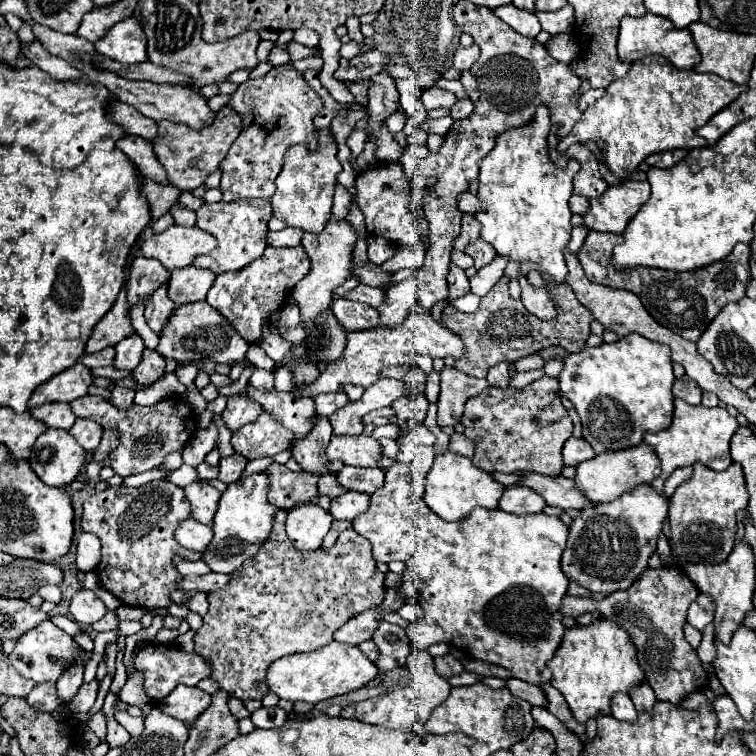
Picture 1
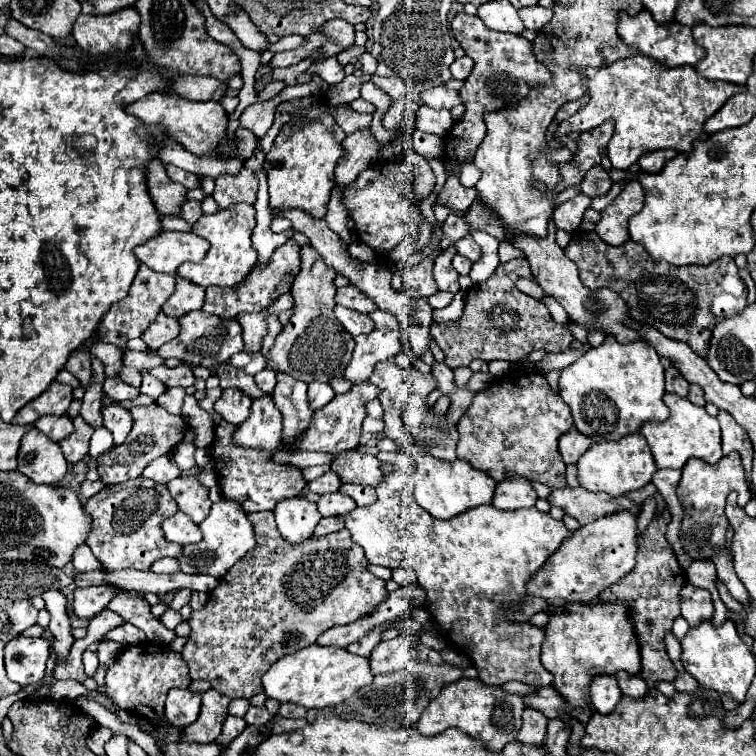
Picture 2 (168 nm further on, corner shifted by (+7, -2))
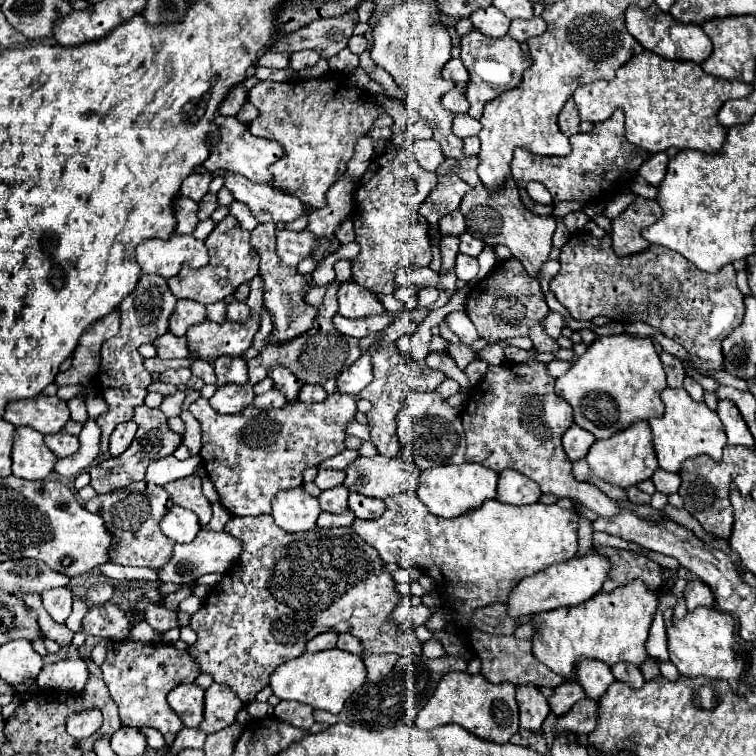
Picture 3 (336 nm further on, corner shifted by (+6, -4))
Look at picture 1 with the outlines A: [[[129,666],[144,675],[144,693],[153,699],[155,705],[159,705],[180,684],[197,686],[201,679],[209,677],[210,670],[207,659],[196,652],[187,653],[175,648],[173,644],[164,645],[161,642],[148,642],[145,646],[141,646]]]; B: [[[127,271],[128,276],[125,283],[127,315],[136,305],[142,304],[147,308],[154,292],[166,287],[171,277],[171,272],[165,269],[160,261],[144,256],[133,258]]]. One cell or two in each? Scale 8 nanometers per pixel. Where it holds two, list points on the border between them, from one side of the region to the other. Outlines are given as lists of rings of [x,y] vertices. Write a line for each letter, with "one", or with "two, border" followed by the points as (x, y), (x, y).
A: one
B: one

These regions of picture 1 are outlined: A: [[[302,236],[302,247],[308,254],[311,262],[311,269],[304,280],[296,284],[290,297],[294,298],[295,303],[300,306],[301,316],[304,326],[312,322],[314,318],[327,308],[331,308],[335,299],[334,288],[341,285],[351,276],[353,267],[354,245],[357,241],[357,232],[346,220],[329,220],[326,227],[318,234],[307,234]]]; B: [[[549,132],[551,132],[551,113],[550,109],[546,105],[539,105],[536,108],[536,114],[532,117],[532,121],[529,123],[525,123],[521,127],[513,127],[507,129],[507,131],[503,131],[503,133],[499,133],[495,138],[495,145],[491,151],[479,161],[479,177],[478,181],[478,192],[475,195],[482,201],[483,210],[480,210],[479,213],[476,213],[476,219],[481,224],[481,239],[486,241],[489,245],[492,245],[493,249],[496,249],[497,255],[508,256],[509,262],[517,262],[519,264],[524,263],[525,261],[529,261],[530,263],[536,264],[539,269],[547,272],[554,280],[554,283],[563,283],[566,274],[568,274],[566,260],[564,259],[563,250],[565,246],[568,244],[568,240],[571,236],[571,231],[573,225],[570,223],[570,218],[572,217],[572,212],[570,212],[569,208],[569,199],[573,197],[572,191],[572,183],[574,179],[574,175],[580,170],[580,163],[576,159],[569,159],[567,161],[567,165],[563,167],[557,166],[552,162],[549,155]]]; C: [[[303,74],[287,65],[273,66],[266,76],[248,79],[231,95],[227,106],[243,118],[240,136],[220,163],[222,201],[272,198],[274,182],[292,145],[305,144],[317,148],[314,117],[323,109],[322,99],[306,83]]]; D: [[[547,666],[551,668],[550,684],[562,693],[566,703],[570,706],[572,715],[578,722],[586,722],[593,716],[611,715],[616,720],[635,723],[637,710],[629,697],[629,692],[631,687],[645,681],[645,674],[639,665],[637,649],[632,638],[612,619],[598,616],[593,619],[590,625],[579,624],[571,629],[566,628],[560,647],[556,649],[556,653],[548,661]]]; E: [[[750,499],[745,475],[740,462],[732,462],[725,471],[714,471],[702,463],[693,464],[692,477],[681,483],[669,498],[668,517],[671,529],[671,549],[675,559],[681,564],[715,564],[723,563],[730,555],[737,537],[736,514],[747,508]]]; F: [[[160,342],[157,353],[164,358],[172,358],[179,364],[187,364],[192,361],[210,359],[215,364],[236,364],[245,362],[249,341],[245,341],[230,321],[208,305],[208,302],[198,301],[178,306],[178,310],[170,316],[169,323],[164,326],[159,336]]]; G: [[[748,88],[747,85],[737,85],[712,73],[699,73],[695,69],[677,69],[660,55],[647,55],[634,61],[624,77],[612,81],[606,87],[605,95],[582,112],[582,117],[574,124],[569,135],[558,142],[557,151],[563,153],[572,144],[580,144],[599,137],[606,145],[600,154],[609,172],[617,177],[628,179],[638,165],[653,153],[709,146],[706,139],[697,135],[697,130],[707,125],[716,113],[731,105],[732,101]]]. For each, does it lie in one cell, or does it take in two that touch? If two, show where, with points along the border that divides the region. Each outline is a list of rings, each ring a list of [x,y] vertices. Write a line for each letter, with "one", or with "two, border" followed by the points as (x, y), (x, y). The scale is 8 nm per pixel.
A: one
B: one
C: one
D: two, border (628, 693), (619, 691), (611, 697), (609, 700), (611, 714)
E: one
F: one
G: one

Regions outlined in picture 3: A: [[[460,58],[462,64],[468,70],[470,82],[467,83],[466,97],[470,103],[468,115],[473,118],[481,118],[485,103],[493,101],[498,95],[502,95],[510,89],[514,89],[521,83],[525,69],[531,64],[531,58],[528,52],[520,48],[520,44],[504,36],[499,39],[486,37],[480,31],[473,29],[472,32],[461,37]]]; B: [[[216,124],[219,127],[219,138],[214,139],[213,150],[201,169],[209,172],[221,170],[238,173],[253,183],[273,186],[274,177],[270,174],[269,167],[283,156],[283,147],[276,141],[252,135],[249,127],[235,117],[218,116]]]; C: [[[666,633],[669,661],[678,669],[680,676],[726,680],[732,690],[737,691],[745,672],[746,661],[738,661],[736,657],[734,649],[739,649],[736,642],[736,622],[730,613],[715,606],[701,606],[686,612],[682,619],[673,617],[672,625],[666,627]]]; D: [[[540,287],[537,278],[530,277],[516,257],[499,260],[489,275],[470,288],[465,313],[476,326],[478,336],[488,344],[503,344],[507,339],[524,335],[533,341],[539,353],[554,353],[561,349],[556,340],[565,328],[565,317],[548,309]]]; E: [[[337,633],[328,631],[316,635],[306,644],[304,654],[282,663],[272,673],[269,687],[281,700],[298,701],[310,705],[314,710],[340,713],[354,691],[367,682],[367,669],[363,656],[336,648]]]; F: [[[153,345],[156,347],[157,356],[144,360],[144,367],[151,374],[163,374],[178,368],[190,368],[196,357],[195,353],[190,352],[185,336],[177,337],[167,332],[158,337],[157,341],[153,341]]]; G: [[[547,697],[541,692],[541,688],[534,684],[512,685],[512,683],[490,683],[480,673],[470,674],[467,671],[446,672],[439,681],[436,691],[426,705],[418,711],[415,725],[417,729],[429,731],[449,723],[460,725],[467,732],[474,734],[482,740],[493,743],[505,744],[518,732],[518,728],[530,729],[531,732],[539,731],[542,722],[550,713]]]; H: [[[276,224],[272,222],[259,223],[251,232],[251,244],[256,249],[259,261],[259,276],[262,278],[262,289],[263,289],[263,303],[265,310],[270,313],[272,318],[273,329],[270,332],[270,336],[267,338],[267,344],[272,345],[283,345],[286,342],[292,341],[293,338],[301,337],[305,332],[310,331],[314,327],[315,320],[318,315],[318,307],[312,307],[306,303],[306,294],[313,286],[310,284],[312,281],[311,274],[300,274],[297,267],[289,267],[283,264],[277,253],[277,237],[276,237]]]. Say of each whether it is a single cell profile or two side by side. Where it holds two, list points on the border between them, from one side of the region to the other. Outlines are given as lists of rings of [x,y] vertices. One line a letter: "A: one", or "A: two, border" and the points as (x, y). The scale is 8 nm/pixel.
A: one
B: one
C: one
D: two, border (550, 311), (543, 318), (542, 327), (555, 340)
E: two, border (335, 647), (316, 652), (305, 652)
F: two, border (157, 356), (165, 359), (174, 357), (191, 357), (193, 359)
G: two, border (515, 686), (514, 698), (517, 703), (519, 727)
H: one

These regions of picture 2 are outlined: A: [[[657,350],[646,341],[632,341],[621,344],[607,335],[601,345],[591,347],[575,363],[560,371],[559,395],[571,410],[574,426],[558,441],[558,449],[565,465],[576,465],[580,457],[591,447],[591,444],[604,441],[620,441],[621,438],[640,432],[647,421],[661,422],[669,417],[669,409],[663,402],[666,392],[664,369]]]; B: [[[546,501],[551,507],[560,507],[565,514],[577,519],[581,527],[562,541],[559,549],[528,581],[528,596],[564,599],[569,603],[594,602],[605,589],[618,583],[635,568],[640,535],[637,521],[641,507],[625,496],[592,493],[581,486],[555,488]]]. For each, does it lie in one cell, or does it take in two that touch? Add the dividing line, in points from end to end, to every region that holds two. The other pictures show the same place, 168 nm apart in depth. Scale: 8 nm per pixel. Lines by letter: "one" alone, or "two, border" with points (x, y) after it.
A: two, border (573, 426), (583, 434), (592, 443)
B: two, border (637, 514), (631, 509), (617, 510), (612, 513), (603, 514), (581, 526)

